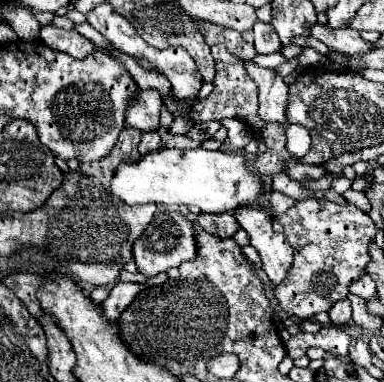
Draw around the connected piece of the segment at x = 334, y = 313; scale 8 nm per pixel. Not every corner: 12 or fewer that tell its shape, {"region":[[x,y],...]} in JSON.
{"region":[[337,301],[329,309],[335,325],[347,325],[351,321],[351,303]]}

